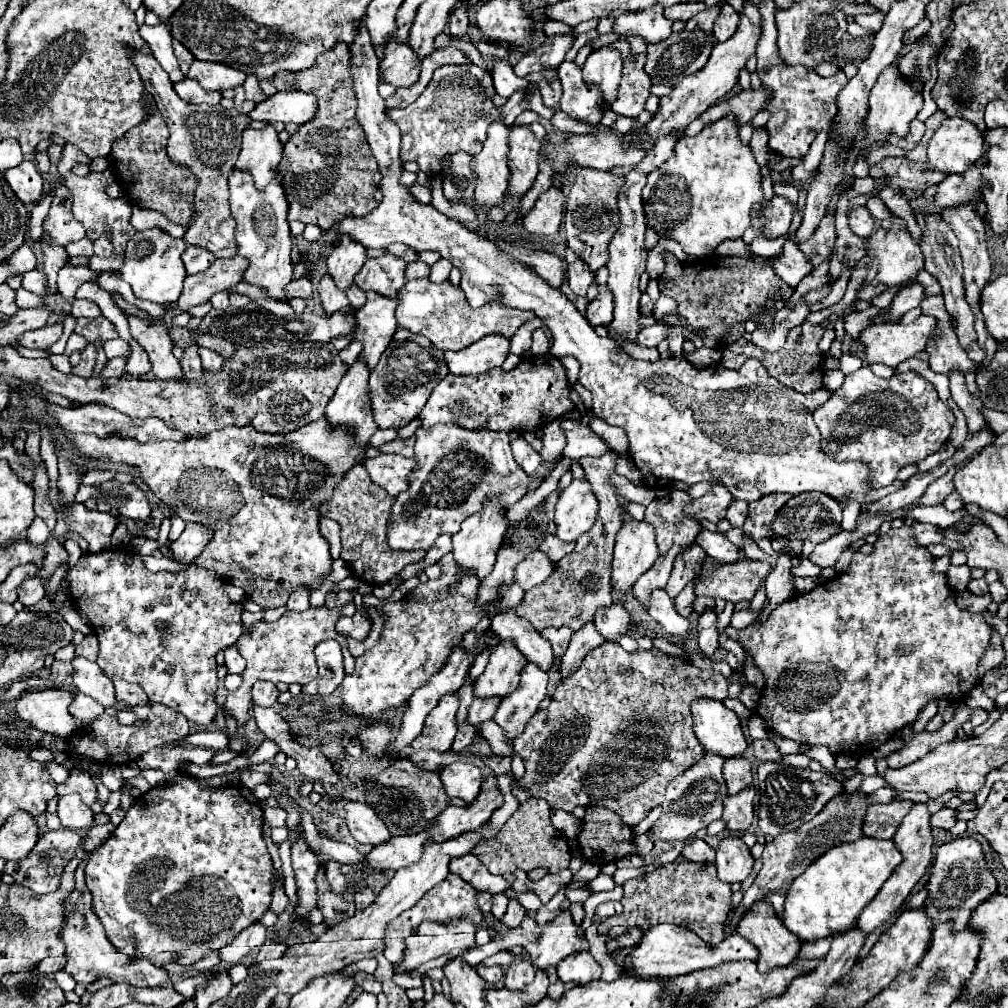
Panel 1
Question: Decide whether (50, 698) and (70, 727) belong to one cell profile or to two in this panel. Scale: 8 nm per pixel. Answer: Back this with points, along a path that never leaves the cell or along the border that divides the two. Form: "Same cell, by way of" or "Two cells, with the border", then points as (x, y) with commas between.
Same cell, by way of (58, 714)

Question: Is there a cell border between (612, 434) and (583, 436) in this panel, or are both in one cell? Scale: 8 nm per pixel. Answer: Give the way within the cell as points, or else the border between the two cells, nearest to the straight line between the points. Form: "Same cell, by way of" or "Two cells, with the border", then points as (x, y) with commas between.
Two cells, with the border (589, 424), (594, 433), (597, 433), (597, 435), (607, 441), (611, 451)

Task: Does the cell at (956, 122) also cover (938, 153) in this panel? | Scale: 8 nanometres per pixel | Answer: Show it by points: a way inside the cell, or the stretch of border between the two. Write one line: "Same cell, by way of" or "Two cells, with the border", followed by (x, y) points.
Same cell, by way of (943, 136)

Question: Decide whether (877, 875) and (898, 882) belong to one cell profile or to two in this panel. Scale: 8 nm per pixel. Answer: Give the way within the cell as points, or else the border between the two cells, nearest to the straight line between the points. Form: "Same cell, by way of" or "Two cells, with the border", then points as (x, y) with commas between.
Two cells, with the border (857, 927), (863, 909), (877, 896), (879, 889), (882, 889), (885, 881), (888, 881), (894, 870), (903, 862), (903, 854), (897, 849), (893, 840)

